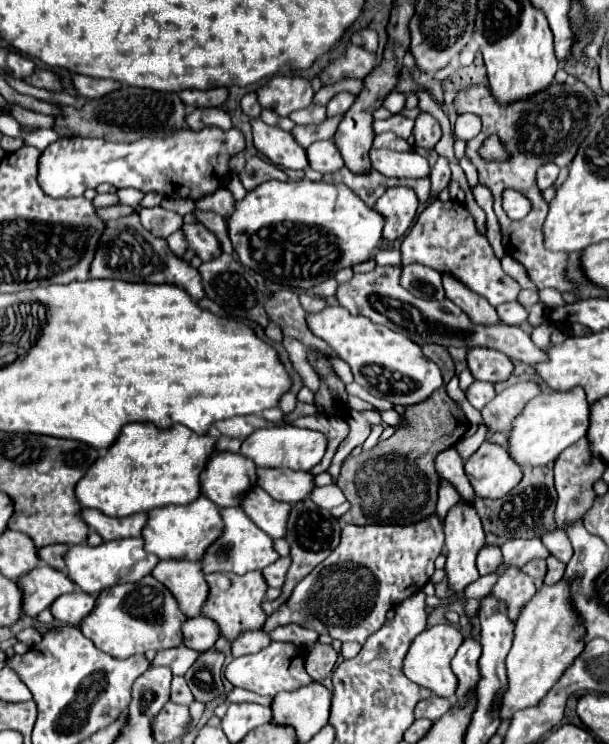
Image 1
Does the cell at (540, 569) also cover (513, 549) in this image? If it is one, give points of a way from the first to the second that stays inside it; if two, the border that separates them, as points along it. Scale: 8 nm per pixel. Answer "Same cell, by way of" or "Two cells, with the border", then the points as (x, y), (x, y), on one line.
Two cells, with the border (522, 569), (524, 567), (524, 564), (527, 564), (529, 561), (532, 561), (533, 559), (546, 559)

